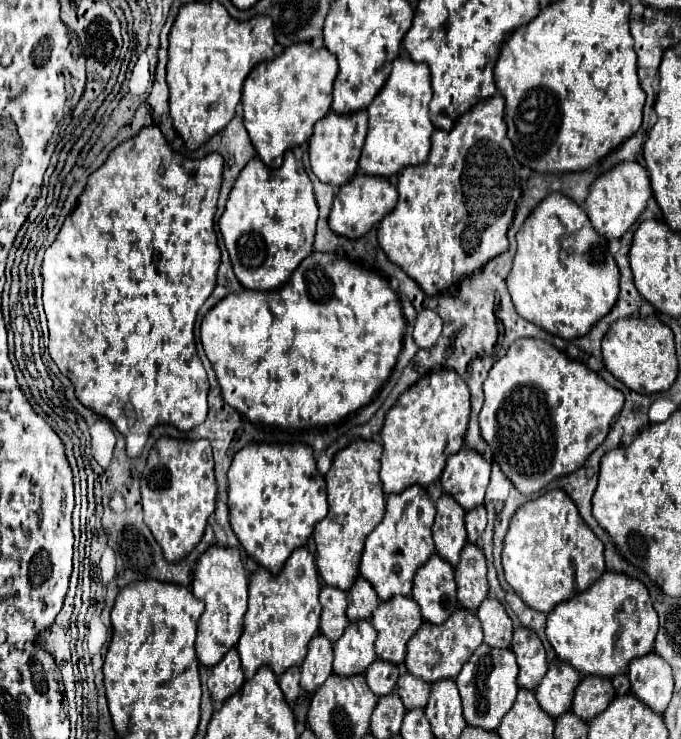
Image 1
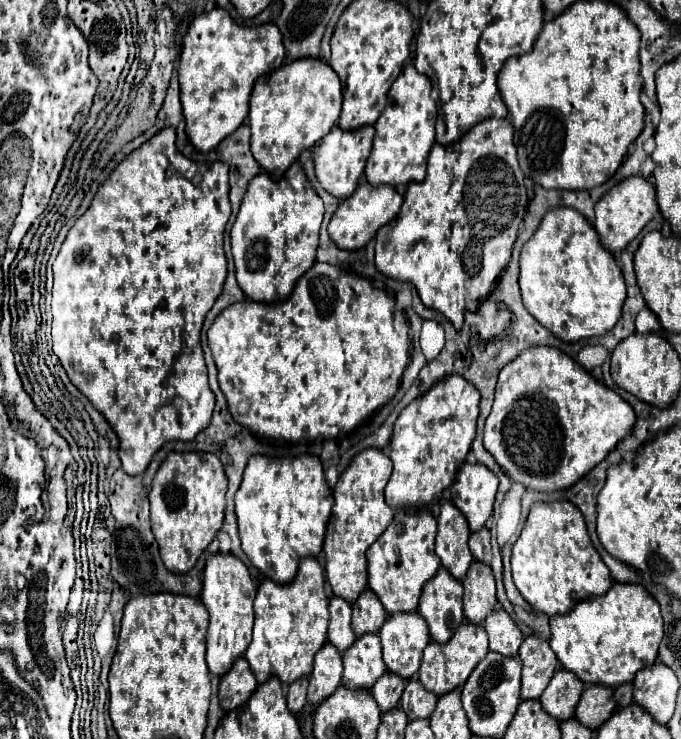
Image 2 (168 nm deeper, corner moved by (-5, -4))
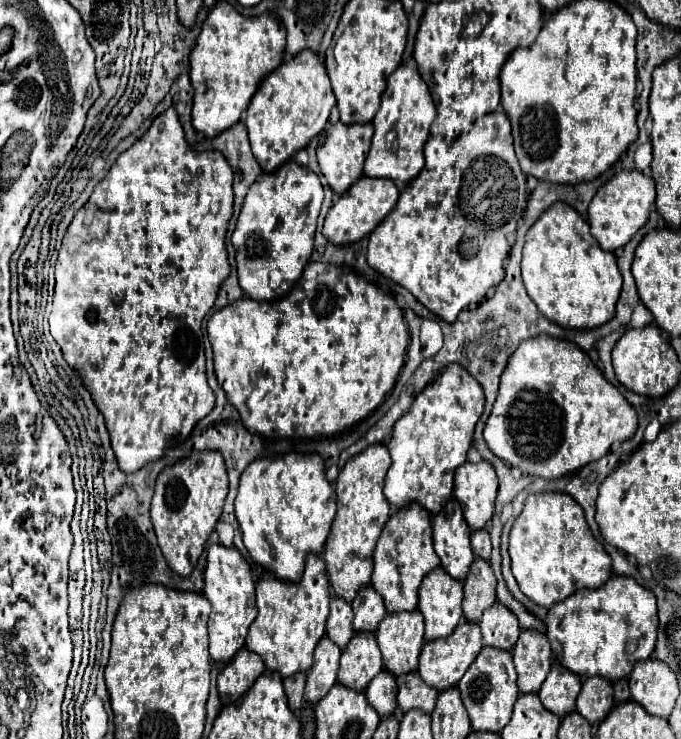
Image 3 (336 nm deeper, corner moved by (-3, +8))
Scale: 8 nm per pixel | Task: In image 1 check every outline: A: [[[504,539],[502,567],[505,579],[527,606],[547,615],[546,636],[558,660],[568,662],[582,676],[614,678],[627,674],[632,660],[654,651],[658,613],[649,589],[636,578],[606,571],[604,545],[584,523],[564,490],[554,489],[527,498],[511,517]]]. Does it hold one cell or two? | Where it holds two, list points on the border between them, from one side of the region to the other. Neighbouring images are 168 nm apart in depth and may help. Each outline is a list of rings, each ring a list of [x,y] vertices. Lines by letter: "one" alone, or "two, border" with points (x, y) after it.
A: two, border (606, 572), (588, 588), (559, 601), (547, 614)

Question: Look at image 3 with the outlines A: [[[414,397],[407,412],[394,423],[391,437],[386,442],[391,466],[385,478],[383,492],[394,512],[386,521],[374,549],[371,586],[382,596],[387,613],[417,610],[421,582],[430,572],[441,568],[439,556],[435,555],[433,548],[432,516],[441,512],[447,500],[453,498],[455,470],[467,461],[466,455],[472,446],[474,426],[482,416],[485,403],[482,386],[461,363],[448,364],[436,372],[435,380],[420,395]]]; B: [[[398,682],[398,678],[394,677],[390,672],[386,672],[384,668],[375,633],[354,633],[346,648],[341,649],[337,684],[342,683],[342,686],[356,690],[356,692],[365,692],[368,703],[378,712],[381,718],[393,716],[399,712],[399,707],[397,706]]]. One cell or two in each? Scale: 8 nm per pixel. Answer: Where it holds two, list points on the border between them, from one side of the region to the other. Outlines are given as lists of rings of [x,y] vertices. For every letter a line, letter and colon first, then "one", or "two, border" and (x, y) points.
A: two, border (394, 510), (409, 503), (417, 503), (431, 516)
B: two, border (384, 670), (382, 669), (367, 684), (365, 691)

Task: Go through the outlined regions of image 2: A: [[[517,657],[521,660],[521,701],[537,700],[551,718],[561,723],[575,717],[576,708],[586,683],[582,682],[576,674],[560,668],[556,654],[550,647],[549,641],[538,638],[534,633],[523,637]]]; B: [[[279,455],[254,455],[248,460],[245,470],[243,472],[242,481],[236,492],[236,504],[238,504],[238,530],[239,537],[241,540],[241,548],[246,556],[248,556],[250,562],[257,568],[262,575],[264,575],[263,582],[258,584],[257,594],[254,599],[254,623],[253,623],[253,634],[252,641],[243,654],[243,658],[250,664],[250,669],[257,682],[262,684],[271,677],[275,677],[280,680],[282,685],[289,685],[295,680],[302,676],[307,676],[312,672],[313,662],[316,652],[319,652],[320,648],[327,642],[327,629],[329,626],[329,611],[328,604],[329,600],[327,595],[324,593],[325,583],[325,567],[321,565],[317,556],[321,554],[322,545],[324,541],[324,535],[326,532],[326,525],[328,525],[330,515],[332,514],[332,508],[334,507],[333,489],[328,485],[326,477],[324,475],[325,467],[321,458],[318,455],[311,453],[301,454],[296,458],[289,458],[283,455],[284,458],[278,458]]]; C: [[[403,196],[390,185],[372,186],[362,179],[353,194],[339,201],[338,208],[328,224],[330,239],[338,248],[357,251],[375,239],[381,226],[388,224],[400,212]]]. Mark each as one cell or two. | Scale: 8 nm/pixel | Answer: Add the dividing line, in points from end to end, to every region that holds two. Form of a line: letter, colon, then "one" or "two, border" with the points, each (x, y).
A: two, border (559, 668), (551, 676), (539, 699)
B: two, border (316, 557), (304, 556), (298, 562), (295, 575), (286, 583), (264, 578)
C: one

